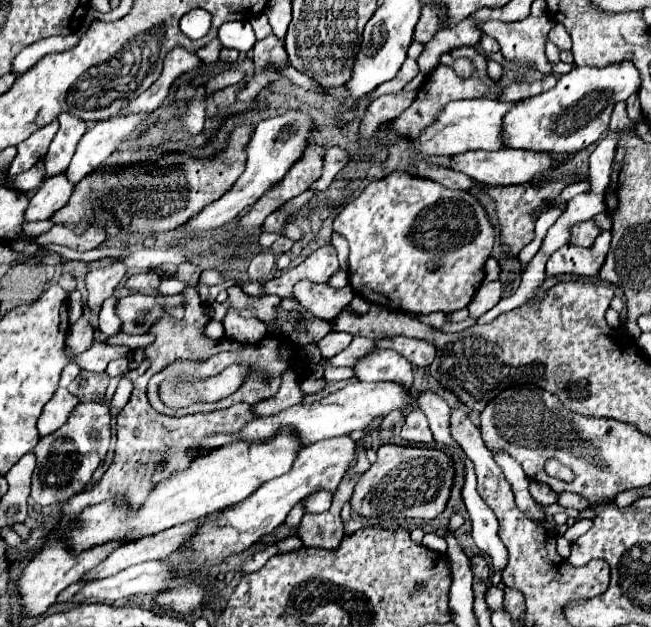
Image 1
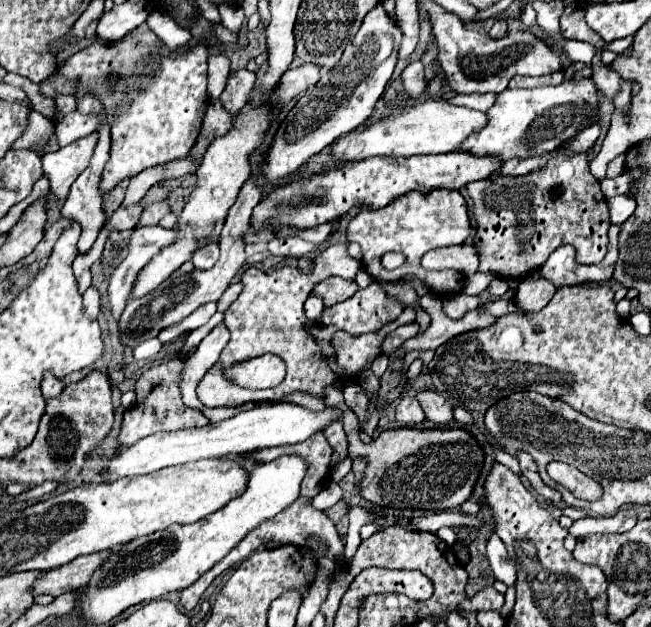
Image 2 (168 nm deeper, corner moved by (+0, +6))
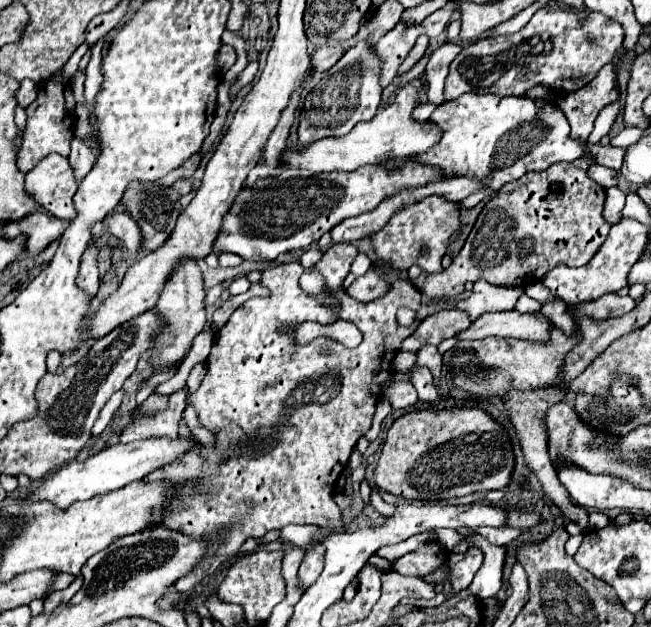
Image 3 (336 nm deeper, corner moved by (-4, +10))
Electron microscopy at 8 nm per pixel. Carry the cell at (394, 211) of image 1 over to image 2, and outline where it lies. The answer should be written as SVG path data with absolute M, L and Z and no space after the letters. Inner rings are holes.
M433 190L431 194L403 194L403 198L395 198L385 208L371 210L361 208L347 224L347 240L357 242L363 252L363 270L375 282L403 282L407 276L419 278L433 296L451 298L461 292L465 276L457 270L441 270L427 272L421 268L419 260L427 250L463 244L473 234L467 202L459 190ZM385 252L401 252L405 254L405 264L397 270L385 270L381 266L381 256Z

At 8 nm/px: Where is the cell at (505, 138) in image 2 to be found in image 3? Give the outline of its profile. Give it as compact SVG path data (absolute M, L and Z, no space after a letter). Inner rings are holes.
M463 94L457 100L451 100L439 106L431 114L429 122L435 122L439 128L443 128L443 138L431 150L427 150L427 154L417 154L413 162L437 166L441 174L445 174L445 178L455 178L455 176L477 178L479 182L485 182L485 186L491 190L499 190L503 184L521 178L525 172L545 170L547 166L555 162L571 162L575 158L585 158L586 155L590 155L596 164L619 171L625 156L625 148L621 147L589 142L581 146L579 140L573 140L569 136L569 124L559 106L553 108L551 104L547 104L541 114L535 114L535 102L531 98L511 98L511 96L499 98L493 94L487 94L487 96Z

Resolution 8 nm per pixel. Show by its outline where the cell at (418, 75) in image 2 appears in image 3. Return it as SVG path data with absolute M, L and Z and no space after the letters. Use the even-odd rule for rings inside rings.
M447 42L447 44L439 46L429 58L425 74L429 78L429 88L433 88L433 104L435 106L441 106L445 102L443 84L445 84L445 78L447 78L447 72L449 72L449 64L453 62L455 54L459 54L459 50L463 50L463 46Z

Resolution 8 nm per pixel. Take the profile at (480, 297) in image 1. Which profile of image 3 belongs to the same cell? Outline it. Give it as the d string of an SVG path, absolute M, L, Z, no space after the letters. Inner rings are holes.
M445 310L425 318L419 328L401 343L400 351L414 352L424 344L441 344L447 338L455 338L469 326L469 316L461 310Z

